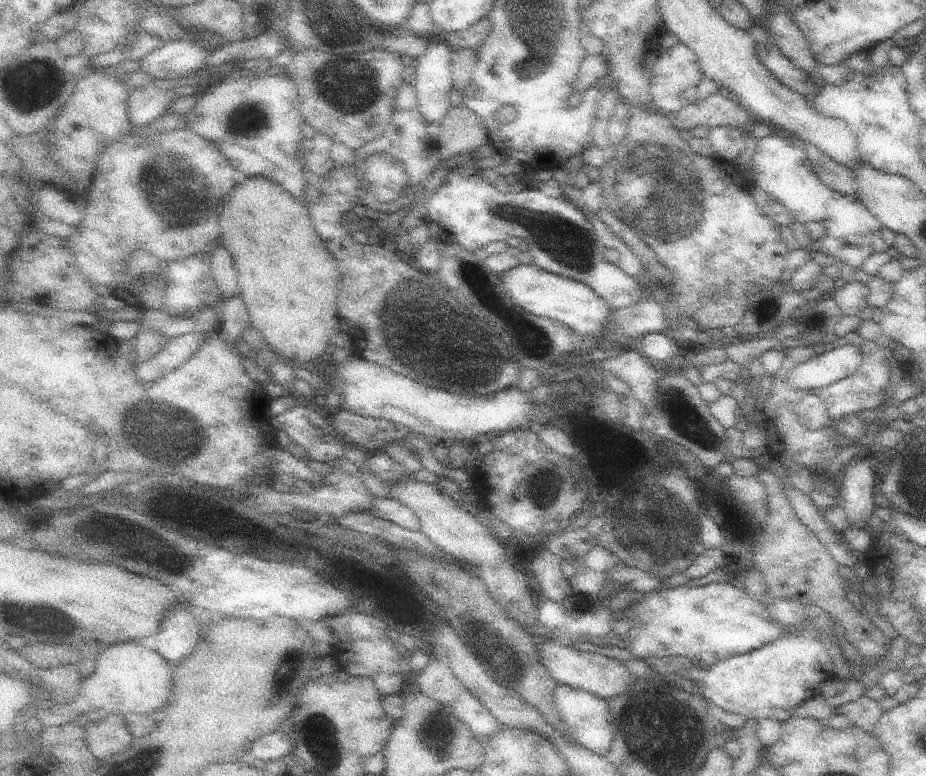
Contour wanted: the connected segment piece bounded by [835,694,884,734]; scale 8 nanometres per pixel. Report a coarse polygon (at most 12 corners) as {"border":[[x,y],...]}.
{"border":[[866,694],[835,708],[854,725],[873,734],[883,712]]}

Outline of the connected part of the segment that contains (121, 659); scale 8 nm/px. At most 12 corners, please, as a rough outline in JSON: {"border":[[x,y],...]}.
{"border":[[151,644],[102,646],[82,712],[164,710],[174,664]]}

